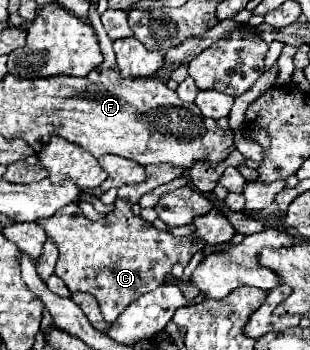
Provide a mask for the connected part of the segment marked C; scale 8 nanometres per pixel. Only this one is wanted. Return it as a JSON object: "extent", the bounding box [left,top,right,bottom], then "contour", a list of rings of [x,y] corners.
{"extent":[37,164,205,322],"contour":[[[151,164],[147,168],[147,180],[121,186],[117,208],[97,222],[91,222],[76,204],[60,208],[51,218],[37,220],[37,224],[47,232],[47,238],[53,240],[59,248],[59,278],[71,292],[81,290],[93,294],[107,322],[115,322],[125,306],[129,306],[145,292],[161,286],[173,264],[179,262],[185,266],[191,256],[205,246],[203,242],[193,242],[191,236],[177,238],[169,232],[155,230],[153,224],[131,212],[131,204],[139,202],[143,194],[151,192],[159,184],[171,182],[181,174],[183,168]]]}

